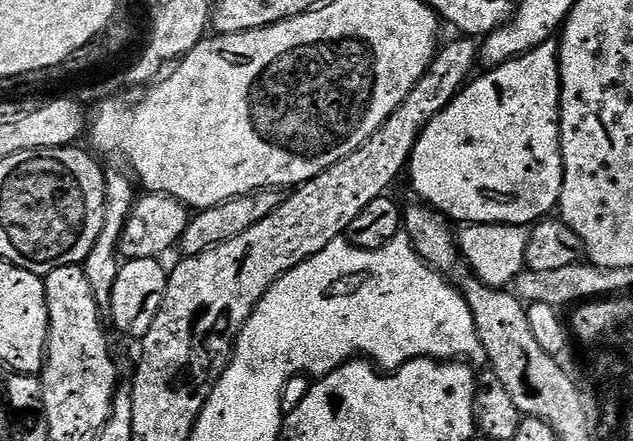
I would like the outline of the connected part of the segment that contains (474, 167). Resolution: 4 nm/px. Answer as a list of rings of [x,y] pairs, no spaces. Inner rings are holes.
[[[551,39],[546,44],[540,44],[532,48],[530,52],[524,52],[516,56],[514,60],[508,60],[505,64],[490,67],[481,77],[470,79],[465,87],[457,93],[457,96],[442,112],[429,123],[423,130],[423,134],[417,139],[415,150],[409,156],[407,165],[407,177],[413,183],[413,188],[418,192],[420,199],[430,208],[436,209],[449,217],[450,221],[461,224],[526,224],[532,226],[548,217],[549,212],[558,207],[563,186],[563,158],[561,157],[561,65],[557,62],[559,44],[556,39]]]

